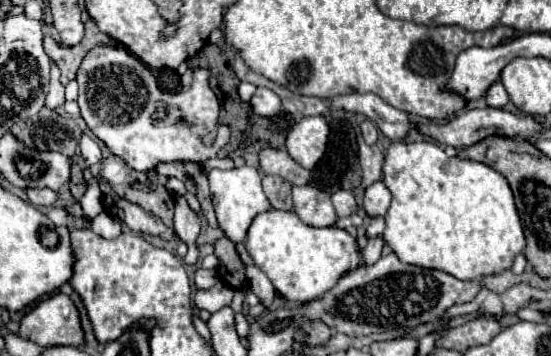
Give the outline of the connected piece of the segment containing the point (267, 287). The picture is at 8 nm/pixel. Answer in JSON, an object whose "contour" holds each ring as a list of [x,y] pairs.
{"contour":[[[247,266],[245,270],[247,278],[249,278],[249,284],[251,284],[251,290],[255,292],[255,296],[259,298],[259,302],[269,308],[271,302],[275,300],[275,288],[271,284],[271,280],[257,268],[257,266]]]}

